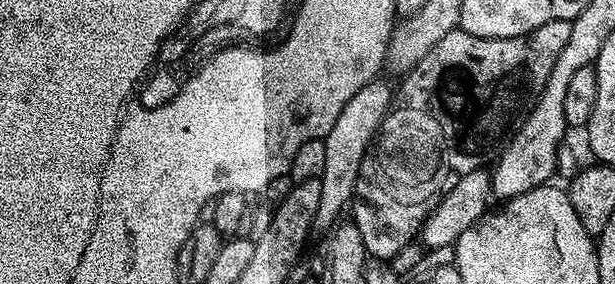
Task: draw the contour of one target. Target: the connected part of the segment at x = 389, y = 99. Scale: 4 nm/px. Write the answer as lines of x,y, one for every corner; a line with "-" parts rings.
373,82
358,90
358,94
354,94
354,98
350,98
350,102
344,104
338,122
334,122
334,126
323,139
326,146
326,170
322,170
320,175
322,198
318,201
318,212
314,223
317,229
319,227
325,230
331,229
341,219
340,211
344,207
345,211
353,199
362,162
368,155
370,145
380,130
380,123
388,115
394,100
393,91
391,93
380,83

